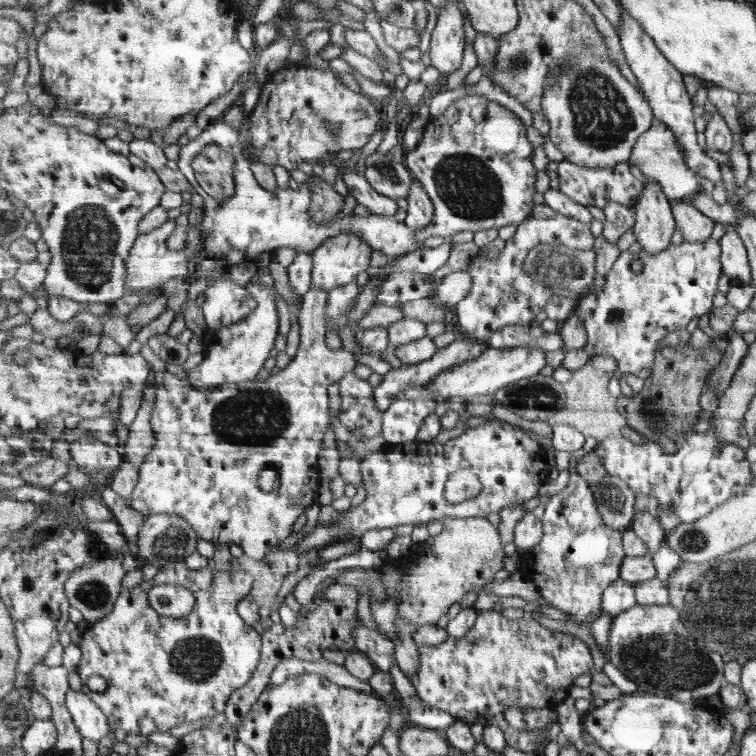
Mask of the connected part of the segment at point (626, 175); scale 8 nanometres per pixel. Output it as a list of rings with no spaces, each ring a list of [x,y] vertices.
[[[563,160],[558,163],[556,172],[560,192],[585,206],[596,206],[603,209],[613,201],[623,205],[634,204],[644,190],[644,178],[635,178],[631,174],[629,161],[621,162],[613,168],[589,168],[589,166],[577,166],[569,160]]]

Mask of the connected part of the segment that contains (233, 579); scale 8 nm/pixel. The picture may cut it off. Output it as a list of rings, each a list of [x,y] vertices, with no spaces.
[[[176,563],[174,567],[163,566],[163,571],[157,574],[155,578],[155,584],[175,585],[189,588],[193,594],[195,594],[195,606],[193,610],[185,617],[173,618],[159,614],[152,603],[150,602],[150,592],[154,587],[153,579],[143,581],[136,587],[125,589],[119,595],[113,610],[101,618],[101,620],[92,623],[87,629],[82,631],[82,641],[80,647],[82,648],[83,658],[78,667],[78,673],[82,682],[82,691],[89,695],[99,706],[101,710],[107,715],[110,724],[110,730],[115,728],[123,728],[125,732],[129,734],[139,734],[142,738],[156,733],[157,731],[166,732],[169,728],[176,728],[180,722],[193,722],[193,720],[203,720],[203,718],[217,716],[221,712],[225,712],[227,704],[231,695],[239,688],[245,686],[245,683],[249,682],[256,673],[258,666],[260,665],[261,653],[263,650],[264,639],[262,635],[258,635],[253,626],[247,624],[244,618],[241,618],[238,610],[238,604],[241,599],[249,596],[251,588],[253,588],[253,574],[245,572],[242,567],[238,570],[217,570],[212,566],[212,563],[207,565],[204,569],[193,570],[186,566],[186,563]]]

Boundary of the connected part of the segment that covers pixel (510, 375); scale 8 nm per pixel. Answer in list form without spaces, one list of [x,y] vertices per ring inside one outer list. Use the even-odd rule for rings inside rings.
[[[490,346],[477,360],[473,358],[469,362],[461,362],[447,372],[443,370],[441,376],[432,379],[432,382],[425,386],[428,386],[434,394],[440,395],[436,400],[438,404],[443,405],[451,396],[475,399],[478,395],[496,395],[505,386],[539,374],[545,366],[547,366],[547,354],[541,347],[497,349]]]

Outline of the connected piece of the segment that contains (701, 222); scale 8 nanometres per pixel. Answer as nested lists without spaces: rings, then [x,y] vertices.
[[[689,200],[673,201],[672,206],[677,221],[677,229],[683,231],[685,241],[696,243],[711,238],[711,234],[715,230],[716,220],[703,214]]]

